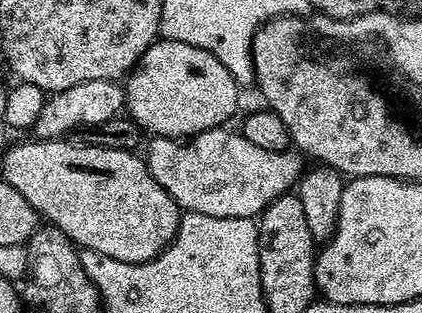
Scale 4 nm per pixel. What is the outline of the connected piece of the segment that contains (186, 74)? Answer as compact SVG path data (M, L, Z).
M159 38L148 46L126 77L125 112L152 137L190 138L210 128L224 127L239 108L239 92L241 85L209 50L189 46L189 42Z

